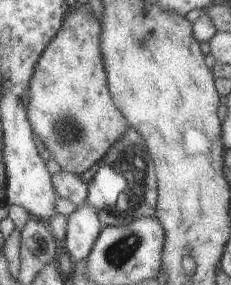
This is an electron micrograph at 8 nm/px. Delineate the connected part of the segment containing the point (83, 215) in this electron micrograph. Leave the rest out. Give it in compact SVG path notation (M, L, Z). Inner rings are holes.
M87 201L68 216L63 250L73 262L87 258L102 227L96 208Z

